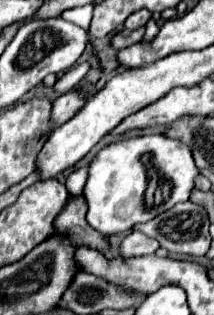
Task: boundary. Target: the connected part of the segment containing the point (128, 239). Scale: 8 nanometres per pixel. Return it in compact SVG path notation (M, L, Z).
M132 231L130 235L124 237L122 241L122 247L120 247L120 253L124 253L124 257L138 257L138 255L150 255L158 249L158 241L140 233L140 231Z

